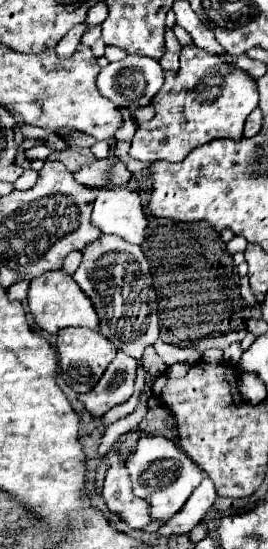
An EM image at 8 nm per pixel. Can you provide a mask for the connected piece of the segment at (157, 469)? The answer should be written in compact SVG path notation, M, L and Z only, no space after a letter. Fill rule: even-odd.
M146 432L140 434L134 450L128 454L126 468L130 472L134 494L150 502L150 506L152 506L150 516L154 520L172 518L186 504L186 500L190 498L190 494L198 488L198 484L202 480L202 470L198 468L198 464L192 462L192 458L180 446L176 446L172 440L168 440L164 436L154 436L154 434L146 434ZM148 478L176 478L176 480L168 486L148 488Z

